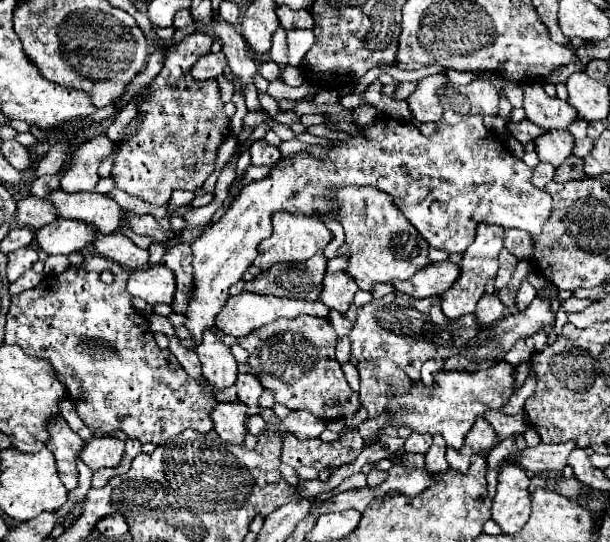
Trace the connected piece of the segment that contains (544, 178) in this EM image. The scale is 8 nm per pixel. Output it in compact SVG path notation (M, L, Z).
M540 162L537 169L533 171L533 184L540 189L544 189L552 181L554 172L555 168L551 164Z

